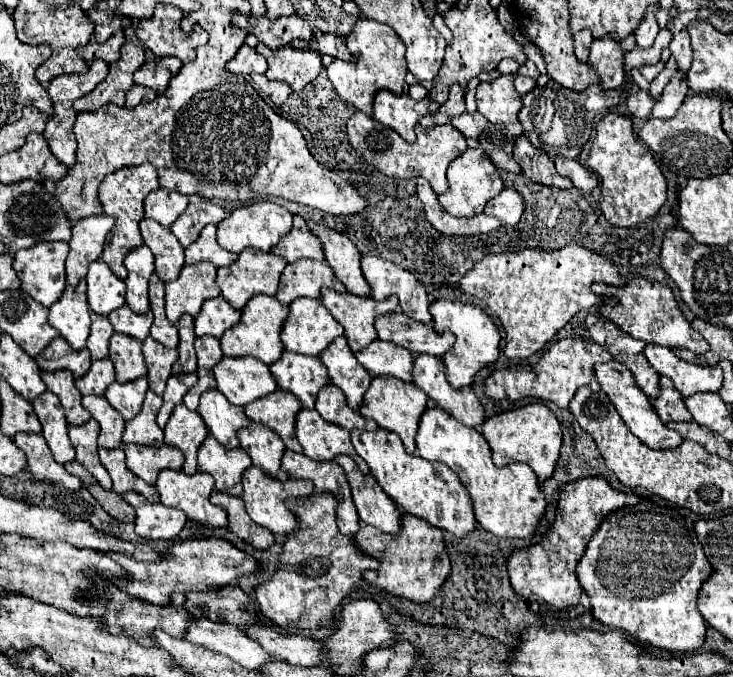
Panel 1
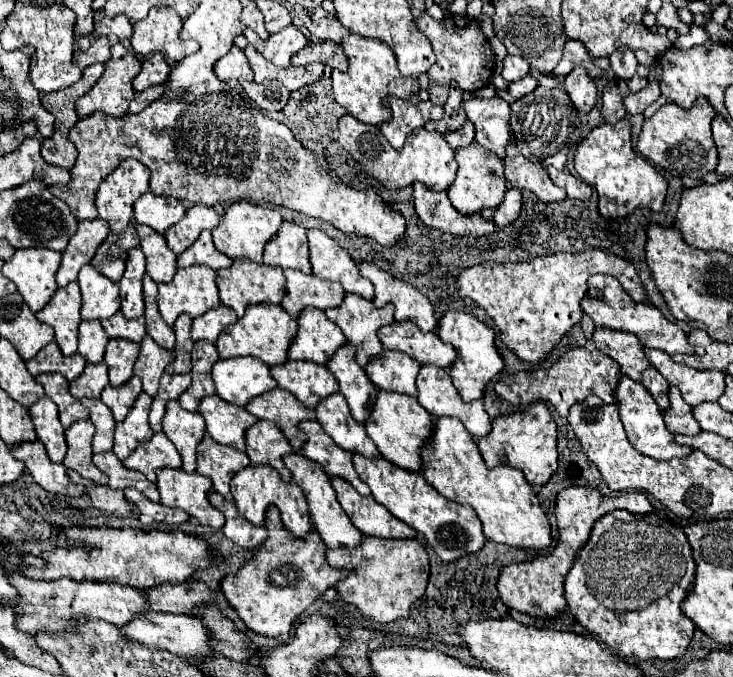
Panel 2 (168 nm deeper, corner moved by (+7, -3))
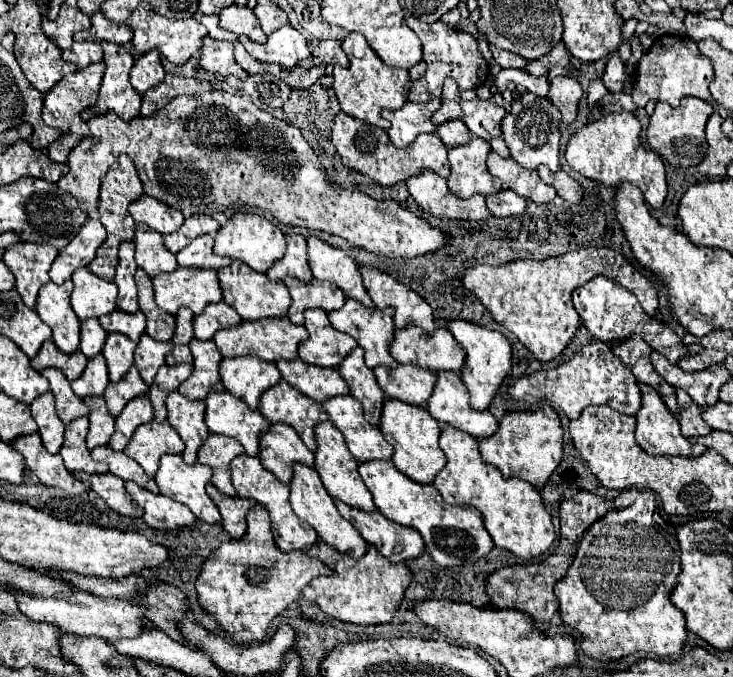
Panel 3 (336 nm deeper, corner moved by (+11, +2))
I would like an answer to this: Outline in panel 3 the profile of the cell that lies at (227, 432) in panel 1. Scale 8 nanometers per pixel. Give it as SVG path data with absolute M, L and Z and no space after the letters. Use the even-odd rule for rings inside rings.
M212 392L206 400L206 426L212 434L236 438L248 456L258 454L258 440L270 422L228 392Z

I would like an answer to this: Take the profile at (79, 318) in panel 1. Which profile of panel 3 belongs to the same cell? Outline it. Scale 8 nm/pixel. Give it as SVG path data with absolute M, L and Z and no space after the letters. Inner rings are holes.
M72 280L60 286L48 282L40 288L36 304L38 316L52 328L52 340L64 354L76 352L80 344L80 320L70 306L72 288Z

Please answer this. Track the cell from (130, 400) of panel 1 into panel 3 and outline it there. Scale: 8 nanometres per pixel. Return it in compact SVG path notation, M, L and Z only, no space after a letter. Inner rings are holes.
M132 366L128 370L128 374L120 382L110 382L106 386L104 400L108 404L108 412L116 418L120 414L120 410L126 406L128 400L132 400L134 396L146 394L146 392L148 392L148 384L144 384L144 380L140 378L140 374Z

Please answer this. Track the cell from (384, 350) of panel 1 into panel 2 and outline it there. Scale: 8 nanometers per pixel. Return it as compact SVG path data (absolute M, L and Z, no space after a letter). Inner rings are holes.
M384 351L378 359L370 361L364 371L378 389L416 397L416 375L420 367L422 365L406 353Z

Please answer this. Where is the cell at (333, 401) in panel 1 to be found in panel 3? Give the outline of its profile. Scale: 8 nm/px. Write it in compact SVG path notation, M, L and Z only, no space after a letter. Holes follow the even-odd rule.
M350 394L334 396L322 402L330 422L342 432L350 454L358 462L390 460L392 446L384 440L380 430L364 420L362 406Z

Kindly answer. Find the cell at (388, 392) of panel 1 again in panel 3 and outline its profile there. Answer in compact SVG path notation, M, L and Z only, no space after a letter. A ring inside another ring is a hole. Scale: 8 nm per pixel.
M384 400L384 408L382 408L382 418L380 418L380 432L384 434L384 438L392 444L394 454L392 454L392 462L394 466L406 474L408 478L412 478L414 482L420 484L430 484L434 480L434 476L444 468L446 464L446 456L442 452L442 448L438 446L438 436L440 436L440 426L438 422L428 414L426 408L416 408L414 404L404 404L398 400Z

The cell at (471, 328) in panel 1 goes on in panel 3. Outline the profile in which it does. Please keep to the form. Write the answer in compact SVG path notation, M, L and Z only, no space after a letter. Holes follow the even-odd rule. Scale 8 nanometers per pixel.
M452 320L452 324L448 324L448 330L452 332L454 340L466 350L466 360L464 360L464 368L460 372L460 378L462 378L464 386L468 388L470 404L476 410L486 410L490 406L498 386L510 374L512 346L504 334L482 328L478 324L466 322L466 320Z

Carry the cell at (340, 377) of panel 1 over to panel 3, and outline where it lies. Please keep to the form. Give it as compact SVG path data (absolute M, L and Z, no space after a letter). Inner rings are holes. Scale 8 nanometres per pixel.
M358 346L354 348L338 366L340 376L346 380L350 388L350 396L354 396L364 410L364 416L370 420L372 426L378 426L380 414L382 414L382 402L384 402L384 392L374 380L374 372L364 364L364 350ZM376 408L376 418L372 418Z

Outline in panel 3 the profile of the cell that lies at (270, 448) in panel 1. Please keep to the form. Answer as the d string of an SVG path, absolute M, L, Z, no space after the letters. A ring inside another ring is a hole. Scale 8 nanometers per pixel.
M272 424L264 436L260 436L260 454L264 468L270 470L280 482L290 484L292 464L302 462L312 466L314 454L304 446L300 436L288 424Z

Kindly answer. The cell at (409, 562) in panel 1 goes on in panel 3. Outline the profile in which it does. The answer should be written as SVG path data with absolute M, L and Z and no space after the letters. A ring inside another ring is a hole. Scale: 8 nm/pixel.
M316 542L310 550L310 556L320 558L324 564L334 568L334 576L320 576L312 580L312 588L316 590L316 604L332 618L340 618L344 622L354 624L382 624L390 622L392 616L398 612L406 588L412 584L412 572L410 568L400 562L392 564L384 556L380 556L378 548L368 548L368 552L360 560L352 560L350 556L340 554L330 545L324 542Z

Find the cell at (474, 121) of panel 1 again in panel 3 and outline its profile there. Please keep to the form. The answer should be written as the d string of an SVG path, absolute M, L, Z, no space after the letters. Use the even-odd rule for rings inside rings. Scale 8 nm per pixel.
M448 120L448 122L440 124L438 136L446 144L446 148L462 146L462 144L468 144L468 140L470 140L470 132L468 132L468 128L464 128L462 120Z

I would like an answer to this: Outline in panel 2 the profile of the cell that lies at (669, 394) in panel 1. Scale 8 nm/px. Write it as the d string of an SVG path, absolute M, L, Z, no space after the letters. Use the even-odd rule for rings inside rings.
M670 387L670 409L664 411L664 421L668 425L668 431L672 431L672 433L692 437L702 431L692 415L692 407L682 399L682 395L676 387Z

